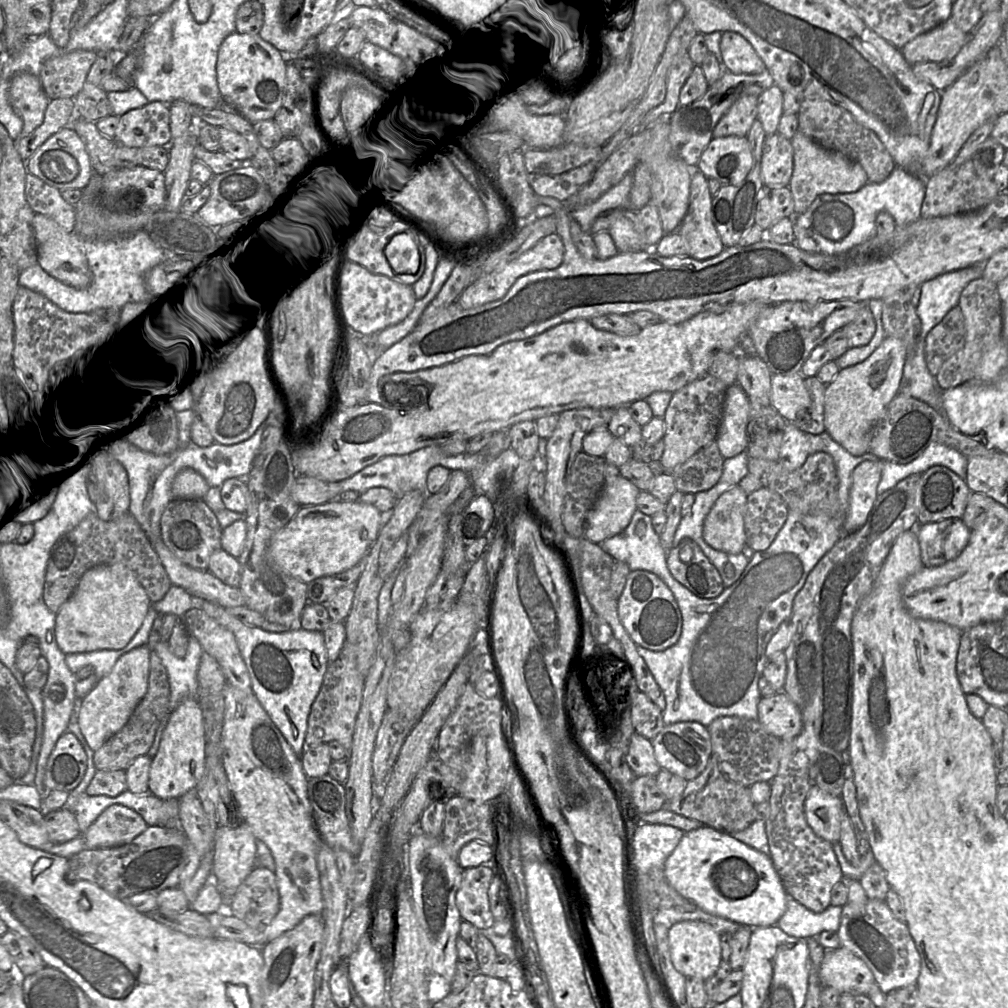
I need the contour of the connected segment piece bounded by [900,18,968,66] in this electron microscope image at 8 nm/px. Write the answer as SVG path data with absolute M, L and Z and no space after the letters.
M952 18L916 36L900 50L912 66L921 62L940 62L953 59L968 41L968 34L961 31Z

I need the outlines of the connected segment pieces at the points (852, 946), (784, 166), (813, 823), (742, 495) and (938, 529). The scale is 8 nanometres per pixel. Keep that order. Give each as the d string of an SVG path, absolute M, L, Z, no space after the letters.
M868 899L864 906L847 902L842 906L837 934L840 946L867 965L882 992L916 984L920 973L919 953L907 925L894 917L885 900Z
M778 132L767 135L762 149L761 177L770 187L788 186L793 173L791 140Z
M812 784L804 802L804 814L808 825L818 837L830 843L838 842L843 812L840 796L832 796Z
M737 484L722 493L707 514L703 538L714 549L742 553L746 546L744 510L748 494Z
M945 519L919 525L916 532L923 565L938 567L964 550L972 530L961 519Z

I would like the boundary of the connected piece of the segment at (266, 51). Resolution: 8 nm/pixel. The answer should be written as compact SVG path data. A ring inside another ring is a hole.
M234 31L218 51L217 84L223 102L251 123L273 119L284 99L286 64L287 56L258 34Z

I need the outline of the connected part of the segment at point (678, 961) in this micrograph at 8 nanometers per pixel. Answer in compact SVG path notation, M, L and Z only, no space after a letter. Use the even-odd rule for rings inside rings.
M681 921L668 933L671 961L687 977L704 981L714 976L721 963L721 934L702 921Z

